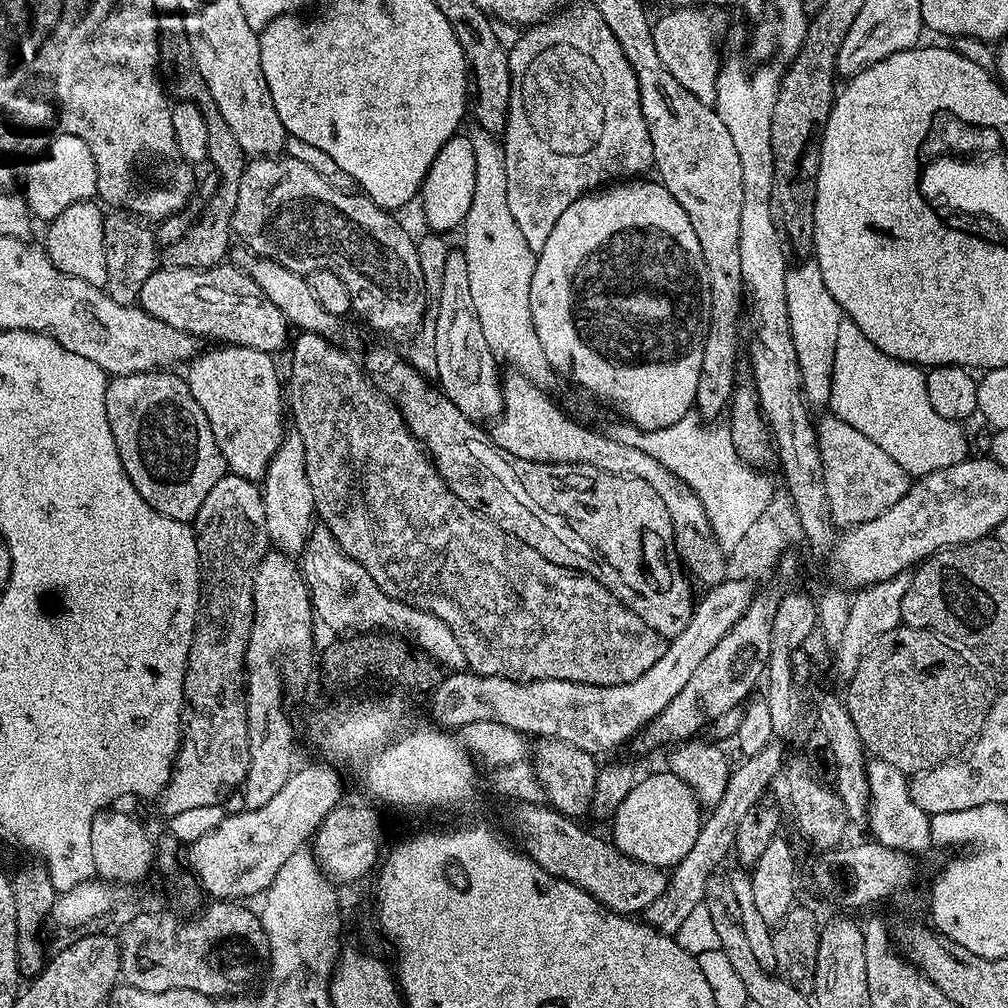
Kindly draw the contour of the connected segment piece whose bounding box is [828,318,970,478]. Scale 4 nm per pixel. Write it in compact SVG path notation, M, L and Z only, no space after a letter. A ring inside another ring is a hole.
M841 319L828 399L831 415L866 434L870 442L886 450L912 478L954 466L970 456L970 436L964 433L965 425L942 418L942 414L930 406L927 381L921 365L907 364L890 358L890 354L882 354L852 320Z

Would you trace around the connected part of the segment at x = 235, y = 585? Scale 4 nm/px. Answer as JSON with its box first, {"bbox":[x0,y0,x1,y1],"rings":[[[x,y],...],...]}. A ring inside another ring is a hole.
{"bbox":[158,474,270,818],"rings":[[[226,474],[218,482],[214,482],[214,486],[210,489],[210,494],[206,494],[206,499],[202,501],[202,506],[198,510],[196,519],[194,521],[194,531],[196,534],[196,545],[198,546],[198,554],[200,555],[200,570],[202,573],[202,587],[200,589],[200,608],[196,612],[196,625],[194,626],[194,632],[192,634],[192,641],[190,642],[190,648],[188,650],[188,665],[184,671],[184,710],[180,713],[180,723],[182,725],[182,739],[180,741],[180,749],[176,751],[176,762],[172,765],[172,779],[168,781],[166,787],[161,790],[158,803],[160,803],[160,812],[165,818],[171,818],[179,814],[179,812],[189,812],[192,808],[201,808],[207,804],[217,803],[221,798],[220,795],[223,792],[228,792],[231,788],[239,789],[243,785],[244,779],[246,778],[246,770],[248,769],[248,727],[246,726],[246,714],[244,713],[244,686],[246,683],[246,673],[244,670],[244,655],[246,654],[246,646],[248,645],[248,635],[250,634],[250,626],[252,625],[252,576],[256,573],[256,564],[264,557],[264,553],[269,551],[270,541],[268,539],[268,527],[264,525],[266,522],[266,510],[264,509],[264,494],[263,491],[253,481],[242,478],[241,476],[234,476]]]}

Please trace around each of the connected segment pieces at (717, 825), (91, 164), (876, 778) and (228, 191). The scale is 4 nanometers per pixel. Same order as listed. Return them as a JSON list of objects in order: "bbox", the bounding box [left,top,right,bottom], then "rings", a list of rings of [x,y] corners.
[{"bbox":[642,800,744,935],"rings":[[[719,800],[709,814],[701,821],[698,838],[694,847],[684,858],[673,865],[668,877],[667,889],[645,908],[642,916],[645,923],[654,925],[662,933],[675,935],[682,922],[686,920],[694,906],[703,903],[705,890],[708,888],[708,878],[715,871],[718,860],[730,856],[735,849],[739,822],[742,822],[744,811],[741,805],[732,800]]]},{"bbox":[22,132,100,220],"rings":[[[69,132],[57,135],[48,145],[43,154],[37,155],[36,160],[28,168],[28,174],[24,178],[22,195],[32,209],[33,217],[51,220],[66,206],[74,206],[74,202],[91,200],[98,192],[100,173],[98,171],[98,157],[93,145],[89,144],[83,136],[75,136]]]},{"bbox":[866,759,933,854],"rings":[[[869,759],[866,764],[866,787],[868,810],[866,825],[872,831],[871,839],[882,846],[890,846],[899,852],[917,854],[924,852],[933,843],[932,822],[927,812],[914,806],[908,793],[909,777],[888,762]]]},{"bbox":[162,43,242,268],"rings":[[[165,43],[162,48],[162,60],[167,67],[168,64],[172,67],[172,72],[176,75],[172,84],[176,87],[177,97],[180,100],[193,101],[203,109],[206,124],[210,130],[210,142],[208,143],[210,160],[224,171],[225,180],[225,184],[212,197],[210,195],[207,197],[204,212],[189,226],[189,232],[185,237],[181,241],[174,241],[166,248],[167,263],[173,268],[211,268],[212,265],[221,263],[227,257],[224,255],[228,252],[232,212],[236,209],[236,195],[240,189],[240,172],[237,171],[236,163],[242,159],[242,153],[238,146],[238,138],[234,138],[226,118],[220,113],[210,94],[208,84],[202,78],[202,74],[196,70],[191,51],[185,45],[183,48],[180,44]]]}]

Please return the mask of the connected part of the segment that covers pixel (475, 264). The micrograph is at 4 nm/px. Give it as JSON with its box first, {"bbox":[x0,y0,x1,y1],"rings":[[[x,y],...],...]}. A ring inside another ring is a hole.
{"bbox":[462,132,554,389],"rings":[[[491,132],[471,133],[474,146],[474,202],[462,225],[467,269],[470,270],[470,291],[474,306],[478,306],[478,322],[486,334],[488,349],[515,371],[526,374],[530,382],[547,389],[554,377],[554,369],[538,342],[534,318],[530,314],[530,278],[534,278],[537,253],[530,250],[518,222],[510,214],[506,202],[506,158],[504,145]]]}

